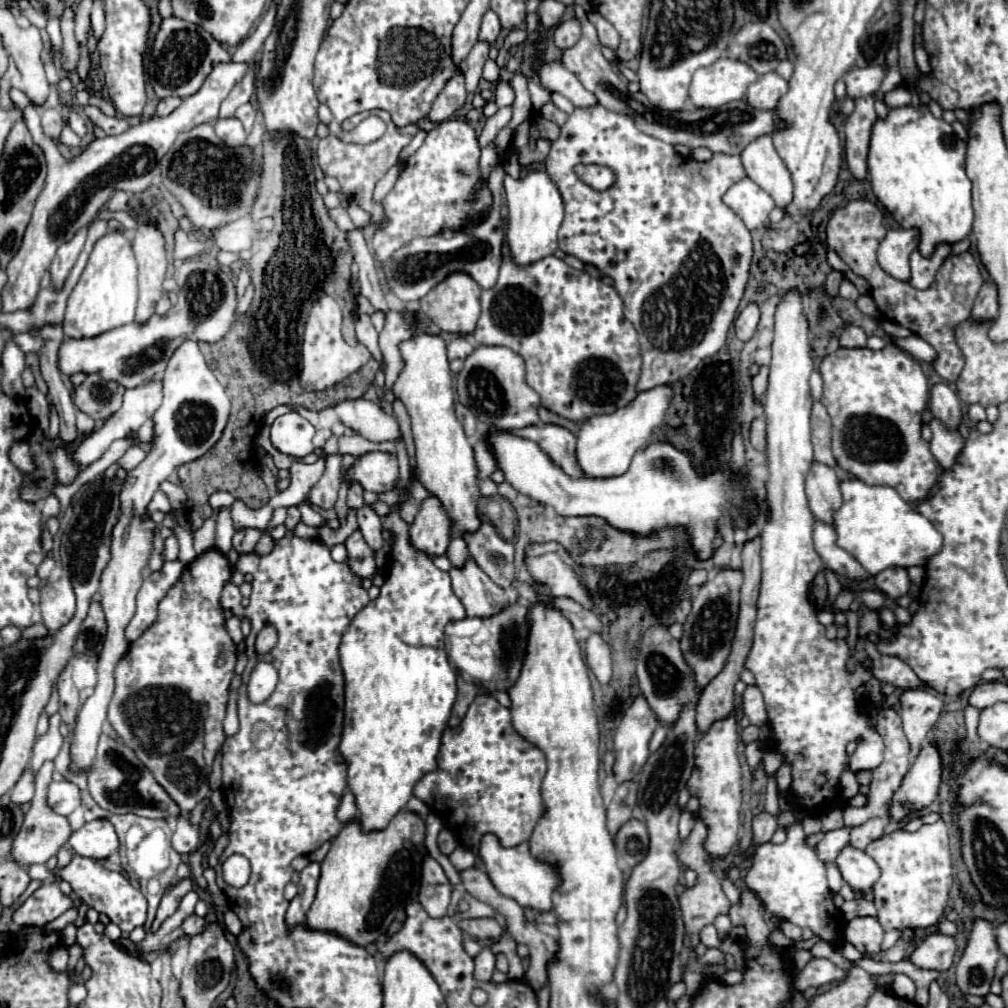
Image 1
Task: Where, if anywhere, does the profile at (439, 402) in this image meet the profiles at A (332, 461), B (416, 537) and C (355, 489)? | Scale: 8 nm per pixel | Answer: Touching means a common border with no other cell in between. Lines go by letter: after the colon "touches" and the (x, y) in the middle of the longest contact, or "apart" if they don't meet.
A: apart
B: touches (446, 515)
C: apart

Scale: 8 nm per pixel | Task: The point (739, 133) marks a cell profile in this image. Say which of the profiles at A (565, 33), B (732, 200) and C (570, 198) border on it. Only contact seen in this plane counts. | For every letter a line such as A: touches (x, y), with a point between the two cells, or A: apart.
A: touches (581, 31)
B: apart
C: touches (634, 124)

